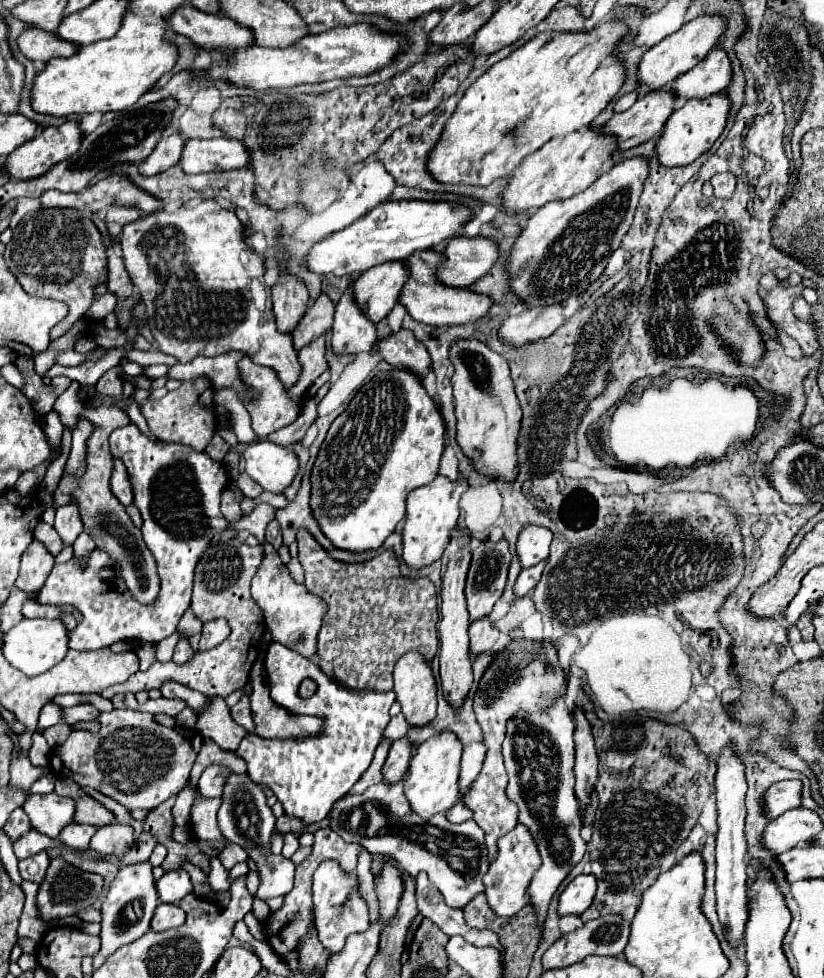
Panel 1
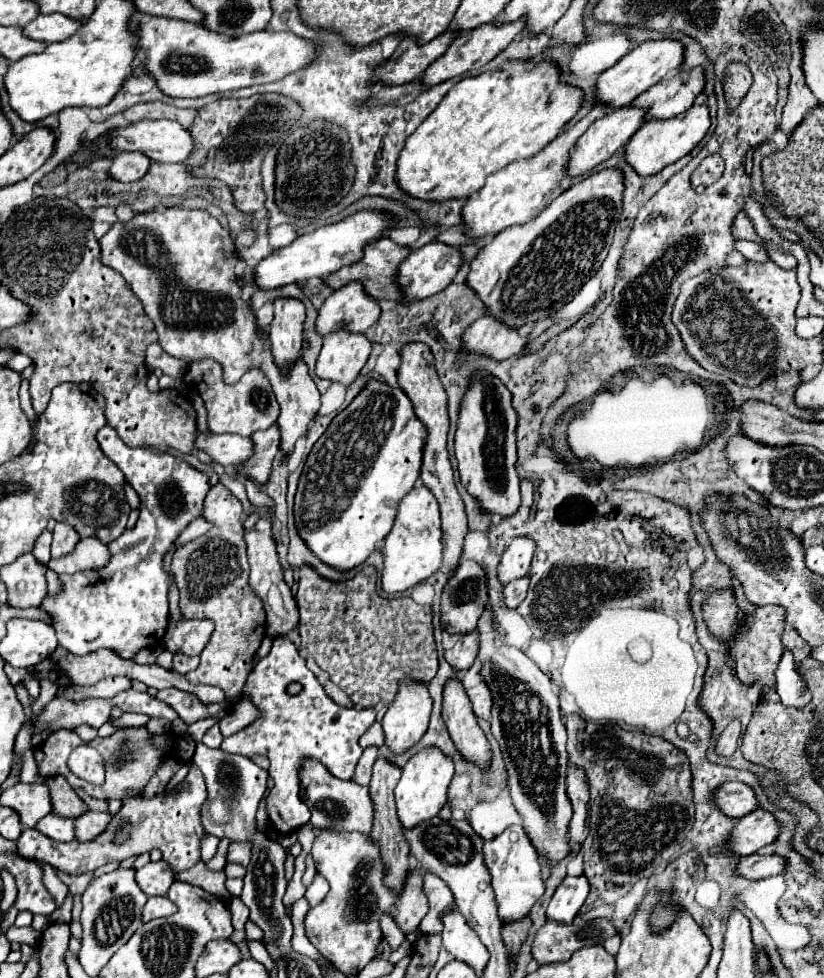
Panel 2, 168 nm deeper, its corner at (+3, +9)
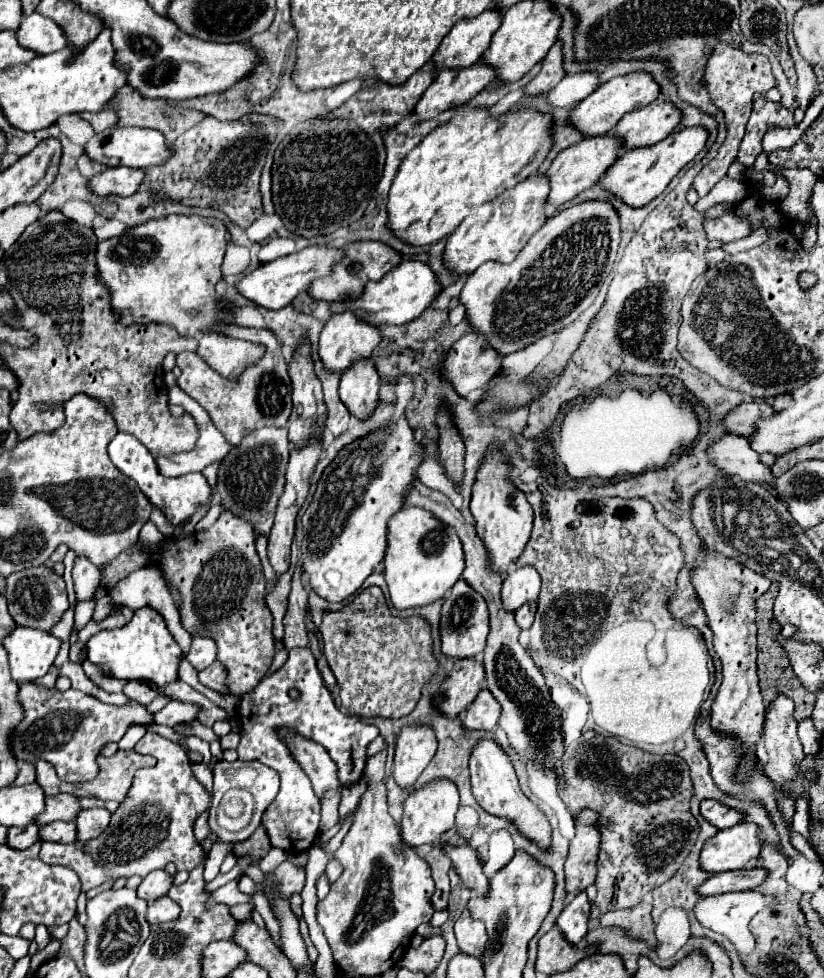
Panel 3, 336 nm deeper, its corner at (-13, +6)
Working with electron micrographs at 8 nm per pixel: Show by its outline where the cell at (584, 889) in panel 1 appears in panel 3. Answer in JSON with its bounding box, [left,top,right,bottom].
[556,892,590,944]

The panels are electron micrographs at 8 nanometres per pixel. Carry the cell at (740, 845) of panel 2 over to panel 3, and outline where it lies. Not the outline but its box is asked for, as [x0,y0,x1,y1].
[700,822,760,874]

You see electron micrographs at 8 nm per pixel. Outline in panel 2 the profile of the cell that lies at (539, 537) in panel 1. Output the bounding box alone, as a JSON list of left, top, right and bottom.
[498,537,536,585]

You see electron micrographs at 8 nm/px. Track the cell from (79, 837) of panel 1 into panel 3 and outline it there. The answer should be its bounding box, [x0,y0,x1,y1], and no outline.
[40,822,76,844]

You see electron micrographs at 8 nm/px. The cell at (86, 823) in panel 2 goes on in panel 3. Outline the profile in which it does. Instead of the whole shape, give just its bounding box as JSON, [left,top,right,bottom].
[76,808,112,842]

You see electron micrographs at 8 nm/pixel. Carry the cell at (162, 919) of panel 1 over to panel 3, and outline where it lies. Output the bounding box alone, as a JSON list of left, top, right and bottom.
[148,896,182,924]

